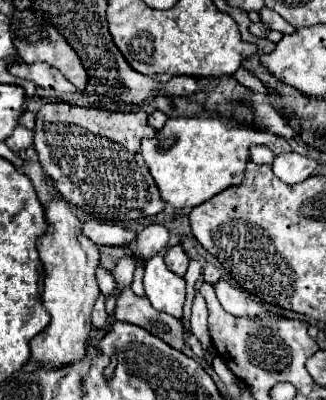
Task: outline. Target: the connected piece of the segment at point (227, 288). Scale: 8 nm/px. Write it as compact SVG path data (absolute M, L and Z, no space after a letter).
M220 278L214 284L214 290L216 290L216 296L218 296L220 304L234 316L258 316L258 314L266 312L266 308L262 304L258 304L248 292L236 290L224 278Z

